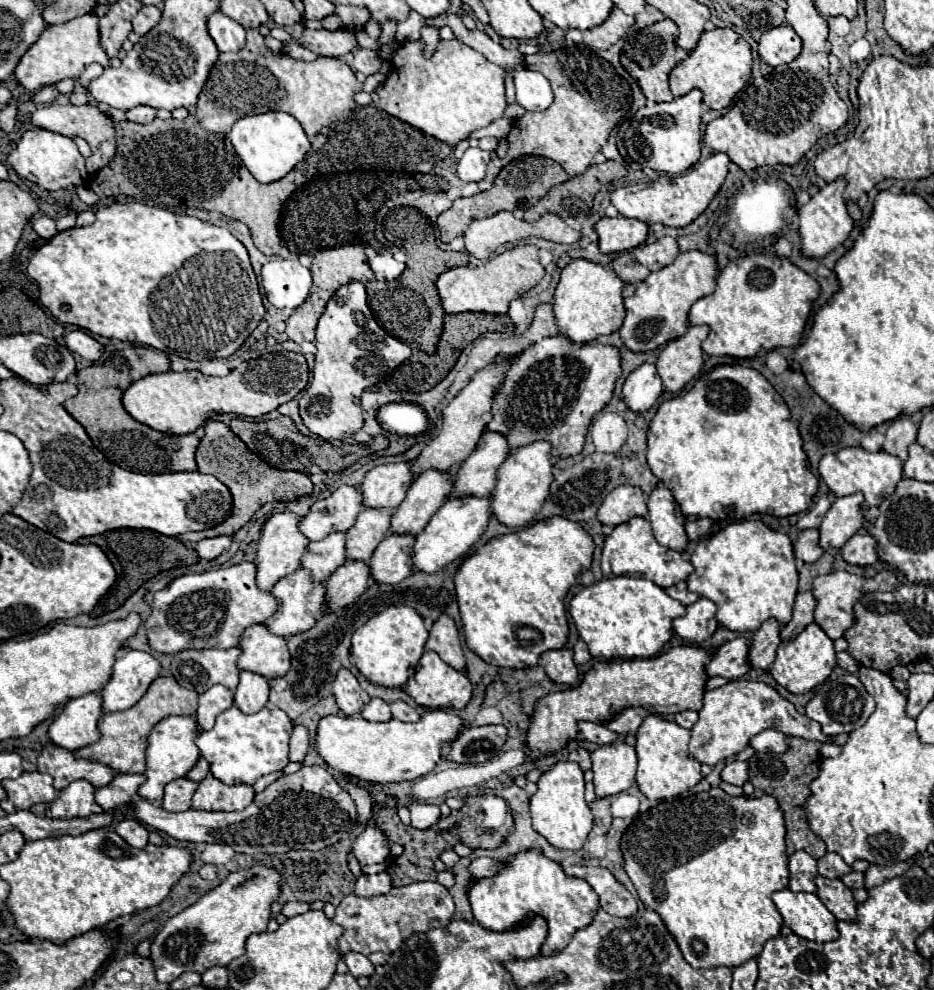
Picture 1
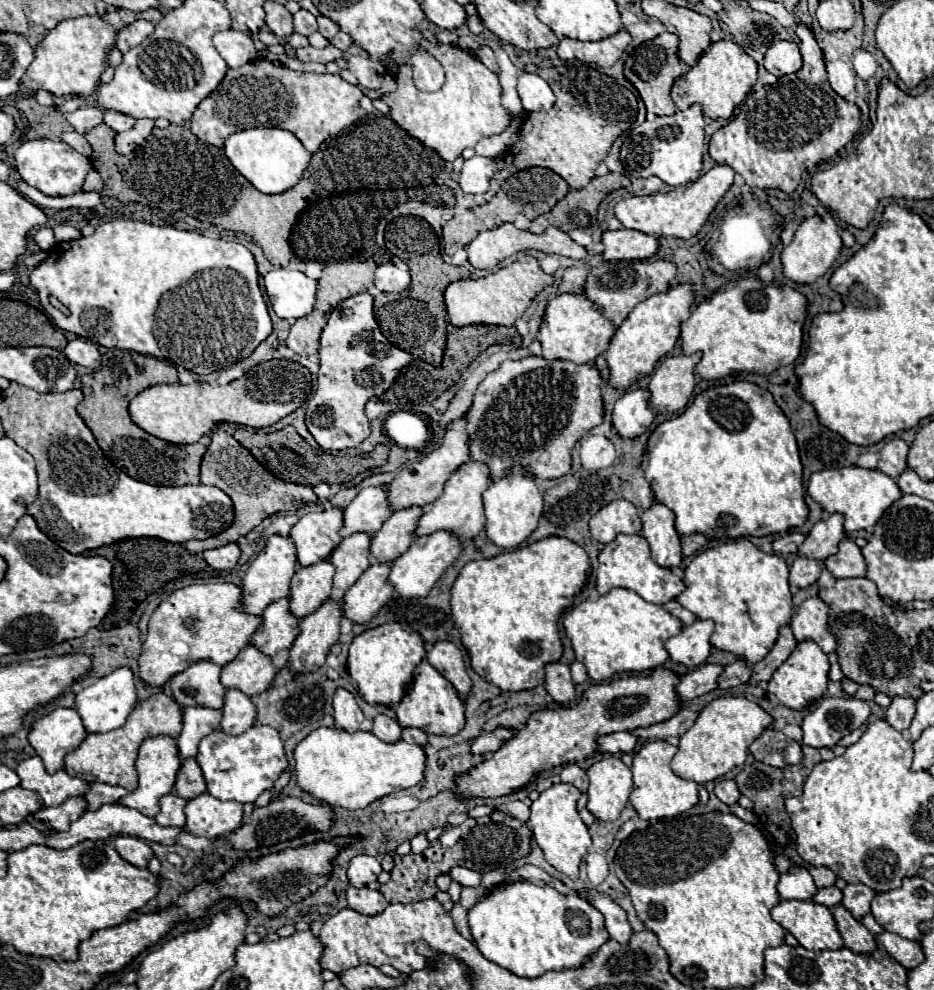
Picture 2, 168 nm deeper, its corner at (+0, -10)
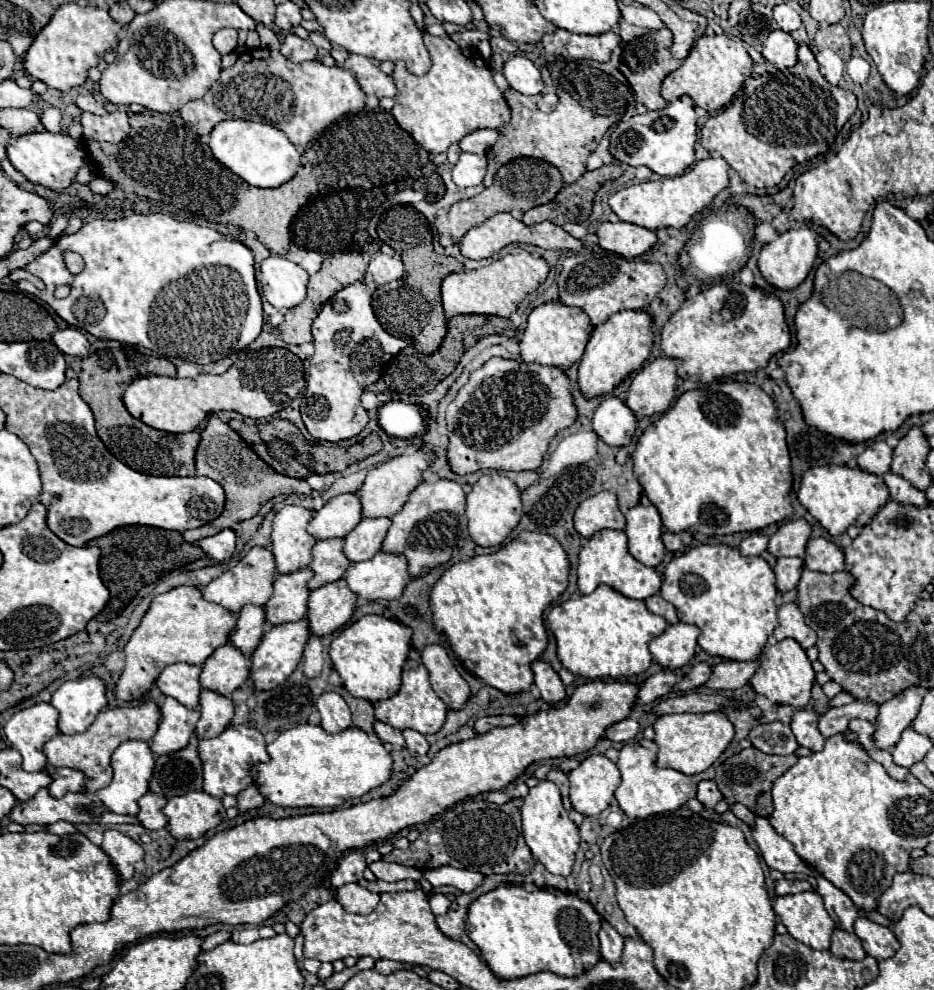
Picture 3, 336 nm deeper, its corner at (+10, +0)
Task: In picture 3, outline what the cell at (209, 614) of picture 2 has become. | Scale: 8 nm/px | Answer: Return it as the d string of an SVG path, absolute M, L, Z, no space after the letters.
M177 587L155 597L141 625L125 645L125 669L115 683L115 697L123 703L131 703L131 699L141 703L165 667L173 663L203 665L217 647L229 641L233 627L235 615L227 613L221 605L205 601L197 587Z

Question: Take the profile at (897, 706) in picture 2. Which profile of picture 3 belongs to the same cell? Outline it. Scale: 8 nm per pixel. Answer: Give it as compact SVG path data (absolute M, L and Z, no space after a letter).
M853 701L843 707L835 707L819 715L819 731L823 737L833 737L837 733L843 733L847 729L847 723L851 719L867 719L875 723L875 713L879 713L879 705L863 705L863 701Z

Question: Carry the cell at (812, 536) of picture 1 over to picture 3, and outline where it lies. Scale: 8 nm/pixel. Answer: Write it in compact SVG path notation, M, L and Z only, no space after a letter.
M779 557L775 567L775 587L779 593L791 591L797 587L801 571L803 571L803 559L799 557Z

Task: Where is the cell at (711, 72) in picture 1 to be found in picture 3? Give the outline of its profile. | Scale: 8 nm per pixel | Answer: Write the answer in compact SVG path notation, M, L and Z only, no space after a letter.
M703 35L695 43L683 65L667 75L667 79L663 81L661 95L667 101L677 101L681 95L689 95L695 105L699 105L707 113L715 113L731 103L733 95L743 87L743 81L751 71L753 61L739 41L733 41L727 35Z

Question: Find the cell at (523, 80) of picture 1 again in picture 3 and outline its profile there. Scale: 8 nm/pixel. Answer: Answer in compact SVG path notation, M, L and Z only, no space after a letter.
M513 55L503 65L503 73L509 85L523 95L539 95L543 91L541 71L525 55Z

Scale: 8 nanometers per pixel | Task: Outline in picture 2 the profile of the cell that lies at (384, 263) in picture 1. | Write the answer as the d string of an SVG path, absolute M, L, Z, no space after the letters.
M395 263L379 265L375 271L375 287L385 293L401 293L411 283L409 271L403 267L397 267Z

